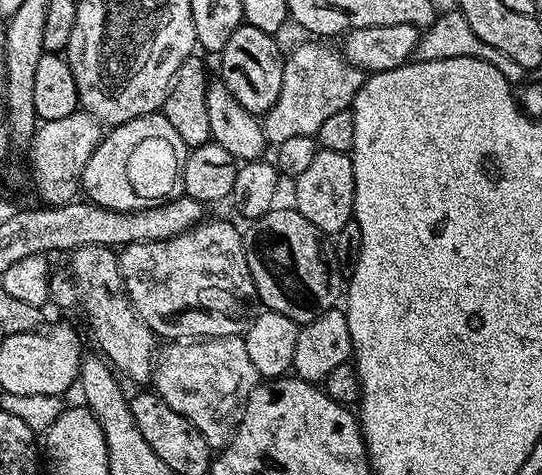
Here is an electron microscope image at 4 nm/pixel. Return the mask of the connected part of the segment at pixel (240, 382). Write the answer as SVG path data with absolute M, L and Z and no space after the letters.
M230 335L225 339L208 339L204 341L187 341L182 345L171 345L171 347L167 351L167 356L160 358L158 360L155 373L153 376L153 391L154 394L160 395L162 399L167 402L169 405L169 409L177 409L177 413L181 413L181 417L185 417L189 420L191 424L194 425L195 428L201 433L201 437L205 437L205 441L210 445L212 449L222 449L227 446L231 441L232 435L235 434L237 427L233 422L227 423L231 419L231 414L234 413L235 410L242 408L244 404L246 404L247 399L251 396L252 391L255 390L256 387L260 386L261 377L257 373L257 369L253 369L253 361L249 361L249 349L245 349L245 341L239 335Z

